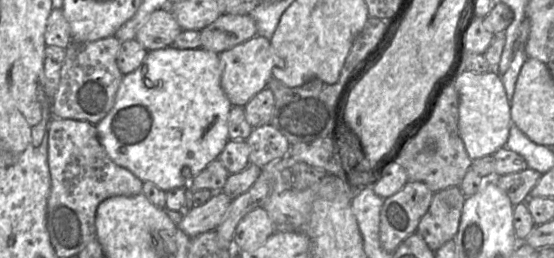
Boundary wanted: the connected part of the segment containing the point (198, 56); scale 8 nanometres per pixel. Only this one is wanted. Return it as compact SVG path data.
M172 46L148 51L142 64L123 76L111 111L97 124L98 138L108 156L142 182L151 181L167 192L185 188L209 163L218 159L229 141L228 115L232 104L221 86L219 54Z

